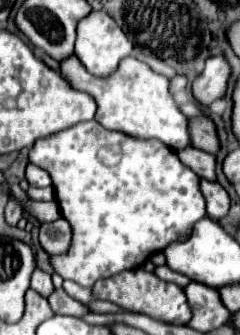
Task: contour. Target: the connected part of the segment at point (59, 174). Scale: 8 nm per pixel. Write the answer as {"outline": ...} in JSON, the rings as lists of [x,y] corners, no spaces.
{"outline":[[[84,121],[84,123],[78,123],[70,129],[64,129],[56,135],[50,135],[46,139],[40,139],[34,143],[34,147],[30,149],[30,161],[36,163],[38,167],[46,169],[52,177],[52,187],[54,187],[54,193],[56,193],[56,201],[58,201],[58,207],[62,211],[62,217],[72,225],[72,247],[68,253],[64,255],[54,255],[52,257],[52,265],[56,269],[56,273],[60,273],[64,279],[72,279],[84,287],[92,287],[96,279],[102,279],[102,277],[108,277],[108,275],[116,275],[120,271],[126,271],[126,269],[136,269],[136,267],[142,267],[150,255],[158,253],[158,251],[164,251],[170,243],[174,241],[186,241],[190,235],[192,235],[192,229],[196,225],[196,221],[200,221],[202,217],[206,217],[206,203],[204,203],[204,195],[200,193],[200,177],[194,175],[194,171],[190,167],[186,167],[174,149],[170,149],[168,145],[160,143],[158,139],[136,139],[136,137],[130,137],[126,133],[120,133],[120,131],[108,131],[104,129],[98,121]]]}

